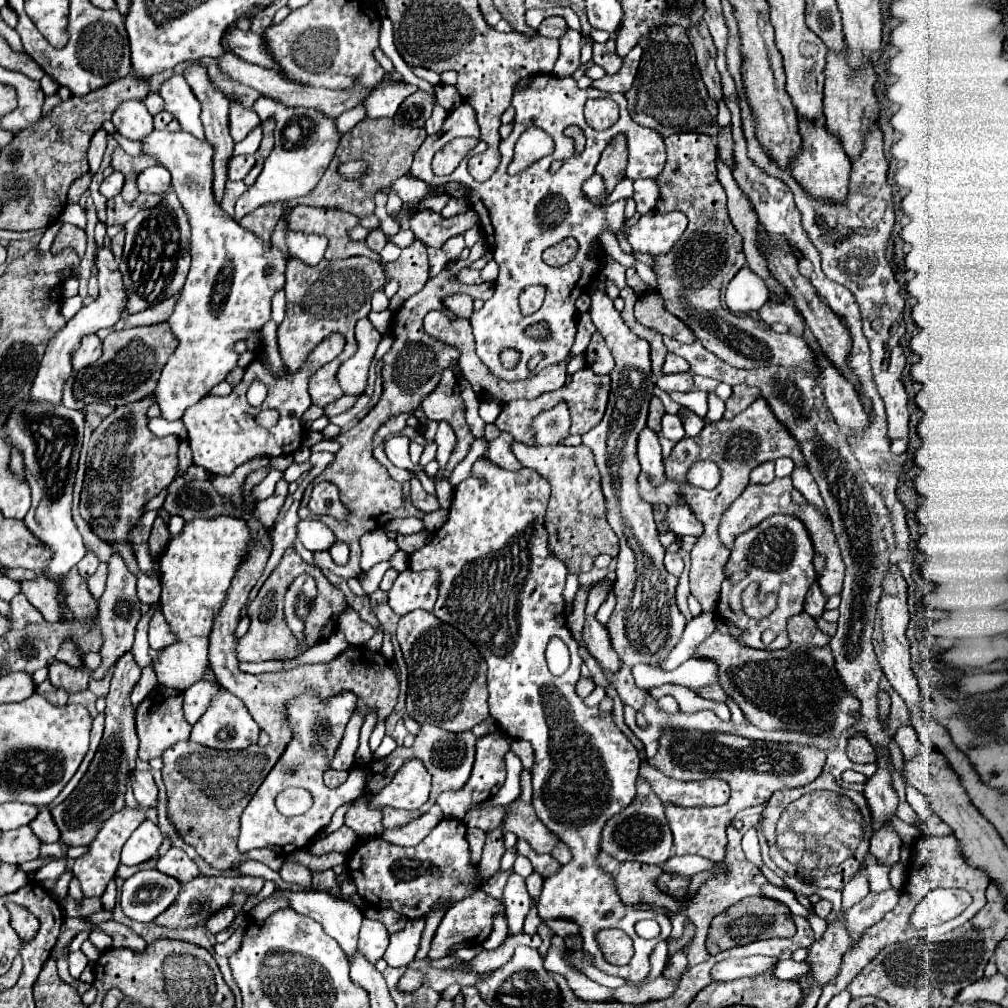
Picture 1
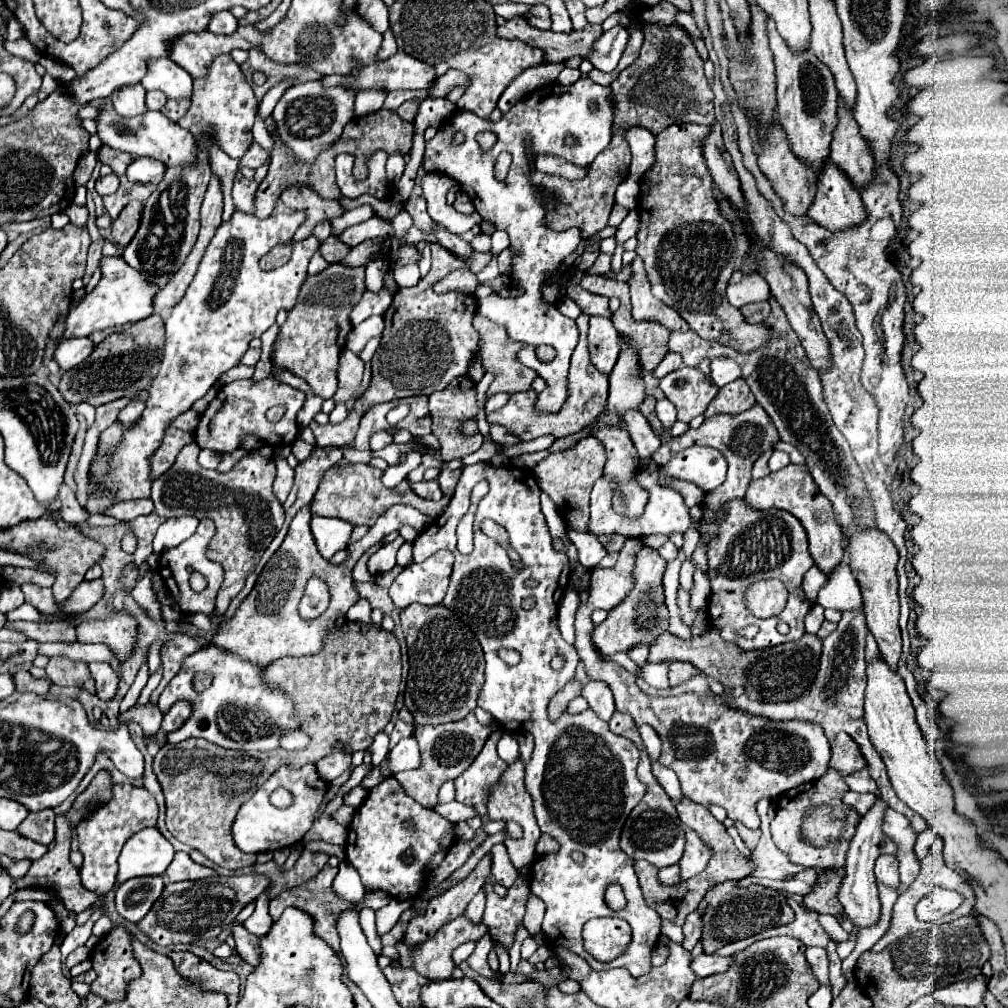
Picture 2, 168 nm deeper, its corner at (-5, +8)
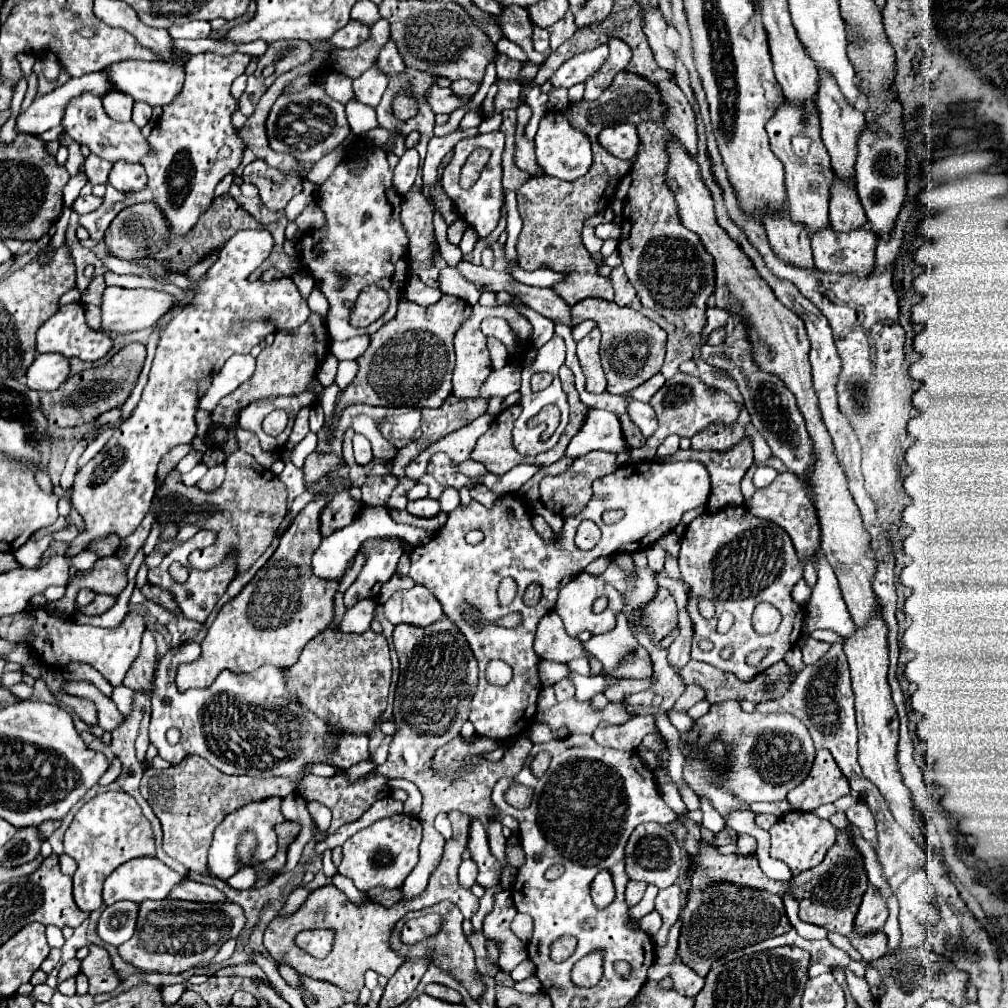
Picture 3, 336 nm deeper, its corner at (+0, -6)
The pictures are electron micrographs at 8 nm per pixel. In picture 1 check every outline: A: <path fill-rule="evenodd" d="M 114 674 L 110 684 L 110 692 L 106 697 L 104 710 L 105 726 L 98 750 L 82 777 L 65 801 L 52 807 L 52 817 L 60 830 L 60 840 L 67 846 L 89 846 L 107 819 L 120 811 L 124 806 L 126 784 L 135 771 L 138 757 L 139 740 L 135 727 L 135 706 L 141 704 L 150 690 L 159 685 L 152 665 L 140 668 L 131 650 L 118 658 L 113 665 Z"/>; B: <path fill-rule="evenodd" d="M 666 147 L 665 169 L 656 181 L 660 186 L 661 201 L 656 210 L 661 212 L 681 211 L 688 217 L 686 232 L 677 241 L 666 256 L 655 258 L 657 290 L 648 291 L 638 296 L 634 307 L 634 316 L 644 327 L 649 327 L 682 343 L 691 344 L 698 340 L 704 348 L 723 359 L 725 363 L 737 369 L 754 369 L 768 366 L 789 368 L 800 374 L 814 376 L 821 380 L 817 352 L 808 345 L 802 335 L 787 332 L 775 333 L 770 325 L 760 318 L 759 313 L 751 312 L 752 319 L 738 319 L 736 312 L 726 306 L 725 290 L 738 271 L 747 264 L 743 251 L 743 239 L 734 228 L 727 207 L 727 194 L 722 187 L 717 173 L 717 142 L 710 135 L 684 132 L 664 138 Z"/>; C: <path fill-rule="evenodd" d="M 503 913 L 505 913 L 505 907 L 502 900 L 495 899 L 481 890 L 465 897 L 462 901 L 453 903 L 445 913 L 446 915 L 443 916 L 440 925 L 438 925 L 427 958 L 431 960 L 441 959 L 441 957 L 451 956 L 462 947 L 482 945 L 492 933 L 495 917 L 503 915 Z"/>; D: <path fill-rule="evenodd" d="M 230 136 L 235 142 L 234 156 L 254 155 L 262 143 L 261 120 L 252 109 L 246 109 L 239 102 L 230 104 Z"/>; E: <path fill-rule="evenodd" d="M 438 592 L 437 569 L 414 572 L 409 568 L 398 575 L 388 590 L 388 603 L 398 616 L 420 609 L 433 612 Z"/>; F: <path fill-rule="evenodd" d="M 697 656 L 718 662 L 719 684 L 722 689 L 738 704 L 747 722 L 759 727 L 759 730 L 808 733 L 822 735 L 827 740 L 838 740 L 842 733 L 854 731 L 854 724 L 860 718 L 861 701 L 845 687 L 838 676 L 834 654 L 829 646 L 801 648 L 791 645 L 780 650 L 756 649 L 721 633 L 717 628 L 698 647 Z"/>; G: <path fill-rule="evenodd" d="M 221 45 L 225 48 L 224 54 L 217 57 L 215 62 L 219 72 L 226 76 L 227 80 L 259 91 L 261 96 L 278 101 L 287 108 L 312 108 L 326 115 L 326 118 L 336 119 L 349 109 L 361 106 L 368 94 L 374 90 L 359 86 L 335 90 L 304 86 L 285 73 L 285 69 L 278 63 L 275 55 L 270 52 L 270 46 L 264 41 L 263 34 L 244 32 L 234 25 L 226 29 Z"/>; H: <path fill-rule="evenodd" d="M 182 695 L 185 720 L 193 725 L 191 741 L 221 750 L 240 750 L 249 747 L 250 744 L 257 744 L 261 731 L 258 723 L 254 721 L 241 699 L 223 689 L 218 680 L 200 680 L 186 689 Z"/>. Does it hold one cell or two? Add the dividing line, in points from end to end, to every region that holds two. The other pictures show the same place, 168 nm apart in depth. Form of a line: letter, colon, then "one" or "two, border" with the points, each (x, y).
A: two, border (143, 668), (130, 693), (130, 701), (135, 705)
B: two, border (657, 290), (665, 307), (675, 314), (693, 332), (697, 339)
C: one
D: two, border (260, 125), (255, 126), (241, 140), (235, 143)
E: one
F: one
G: two, border (225, 48), (229, 48), (241, 58), (251, 63), (272, 68), (287, 82), (300, 84)
H: two, border (222, 687), (209, 702), (208, 707), (194, 725)

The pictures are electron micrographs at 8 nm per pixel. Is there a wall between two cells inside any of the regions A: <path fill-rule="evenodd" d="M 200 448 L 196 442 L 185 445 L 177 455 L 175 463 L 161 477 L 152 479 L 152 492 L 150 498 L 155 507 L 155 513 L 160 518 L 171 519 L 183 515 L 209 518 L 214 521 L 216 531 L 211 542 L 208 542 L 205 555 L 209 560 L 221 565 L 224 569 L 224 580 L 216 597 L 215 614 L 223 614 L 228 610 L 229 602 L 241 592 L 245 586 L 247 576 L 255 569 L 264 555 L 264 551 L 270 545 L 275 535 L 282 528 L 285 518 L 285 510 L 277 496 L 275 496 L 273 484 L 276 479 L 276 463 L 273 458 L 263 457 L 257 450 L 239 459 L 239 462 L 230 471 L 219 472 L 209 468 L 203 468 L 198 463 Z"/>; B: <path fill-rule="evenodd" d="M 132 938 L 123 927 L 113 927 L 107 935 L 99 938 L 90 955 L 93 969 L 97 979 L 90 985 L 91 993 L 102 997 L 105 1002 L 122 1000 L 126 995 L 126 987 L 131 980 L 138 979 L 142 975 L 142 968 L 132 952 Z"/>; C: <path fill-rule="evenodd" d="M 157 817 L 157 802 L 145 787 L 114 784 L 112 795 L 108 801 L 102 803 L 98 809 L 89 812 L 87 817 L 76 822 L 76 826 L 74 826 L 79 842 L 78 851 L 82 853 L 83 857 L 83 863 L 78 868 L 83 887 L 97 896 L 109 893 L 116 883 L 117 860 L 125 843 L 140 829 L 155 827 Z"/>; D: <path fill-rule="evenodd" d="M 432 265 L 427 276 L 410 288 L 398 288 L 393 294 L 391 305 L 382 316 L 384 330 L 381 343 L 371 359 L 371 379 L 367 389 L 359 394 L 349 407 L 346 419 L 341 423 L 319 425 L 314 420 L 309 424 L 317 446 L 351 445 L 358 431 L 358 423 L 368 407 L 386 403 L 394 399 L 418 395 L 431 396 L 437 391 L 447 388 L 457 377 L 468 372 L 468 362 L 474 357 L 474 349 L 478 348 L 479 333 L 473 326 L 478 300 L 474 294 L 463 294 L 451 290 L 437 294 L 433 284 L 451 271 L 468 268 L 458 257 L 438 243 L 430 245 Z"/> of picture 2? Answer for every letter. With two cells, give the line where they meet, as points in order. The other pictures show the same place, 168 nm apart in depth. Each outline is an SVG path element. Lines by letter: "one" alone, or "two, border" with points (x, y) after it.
A: one
B: one
C: one
D: one

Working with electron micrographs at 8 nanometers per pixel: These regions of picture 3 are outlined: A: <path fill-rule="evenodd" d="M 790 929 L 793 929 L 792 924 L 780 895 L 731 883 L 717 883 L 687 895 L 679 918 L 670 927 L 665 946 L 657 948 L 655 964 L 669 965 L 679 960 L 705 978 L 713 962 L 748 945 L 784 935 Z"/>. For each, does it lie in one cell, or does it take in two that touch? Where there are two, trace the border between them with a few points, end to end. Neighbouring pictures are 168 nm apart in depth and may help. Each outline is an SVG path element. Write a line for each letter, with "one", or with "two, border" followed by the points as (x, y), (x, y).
A: two, border (680, 917), (681, 927), (676, 949), (679, 959)

